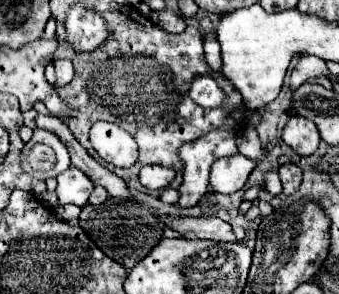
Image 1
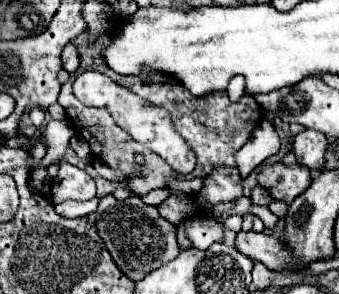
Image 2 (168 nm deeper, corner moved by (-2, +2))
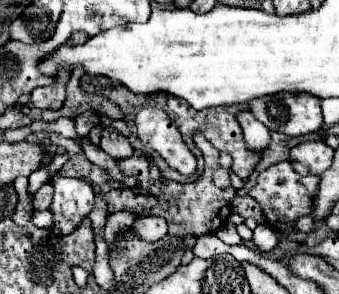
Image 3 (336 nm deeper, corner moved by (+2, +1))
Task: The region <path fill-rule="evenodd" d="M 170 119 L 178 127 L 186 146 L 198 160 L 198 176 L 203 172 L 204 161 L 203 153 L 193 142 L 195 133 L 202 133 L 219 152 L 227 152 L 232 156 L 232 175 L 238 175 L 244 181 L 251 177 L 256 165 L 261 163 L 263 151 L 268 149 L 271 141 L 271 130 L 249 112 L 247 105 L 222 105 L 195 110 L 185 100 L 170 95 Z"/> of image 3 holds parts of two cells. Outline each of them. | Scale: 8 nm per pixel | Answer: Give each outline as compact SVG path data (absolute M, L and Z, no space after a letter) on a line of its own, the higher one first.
M170 95L170 119L174 122L174 125L178 127L178 131L181 132L182 138L188 146L188 149L192 151L196 160L198 160L198 176L202 174L204 169L203 153L195 146L193 142L193 136L195 133L202 133L203 137L206 137L212 143L214 148L217 148L219 152L227 152L233 158L232 175L238 175L244 181L246 181L253 171L256 169L256 165L261 163L263 153L254 152L248 149L248 145L244 140L243 131L238 122L236 116L240 111L247 109L247 105L222 105L210 107L202 110L195 110L188 102L181 98L174 98Z
M249 109L240 111L236 118L242 128L248 149L258 153L266 151L271 141L271 130L258 121Z

